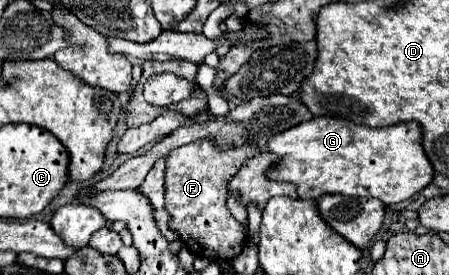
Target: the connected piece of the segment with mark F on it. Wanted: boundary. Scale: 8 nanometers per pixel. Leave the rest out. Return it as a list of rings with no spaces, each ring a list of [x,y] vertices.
[[[198,139],[192,141],[188,145],[182,145],[178,149],[174,149],[168,155],[168,169],[166,169],[166,211],[172,215],[172,229],[178,233],[178,237],[182,239],[182,243],[190,249],[190,253],[194,253],[196,257],[208,257],[208,259],[234,259],[240,255],[240,251],[244,249],[242,243],[248,241],[248,225],[242,225],[240,221],[236,221],[232,217],[232,213],[226,207],[226,199],[228,199],[228,181],[240,171],[240,167],[258,153],[258,149],[254,145],[244,145],[240,149],[230,149],[230,151],[216,151],[214,145],[206,139]]]

